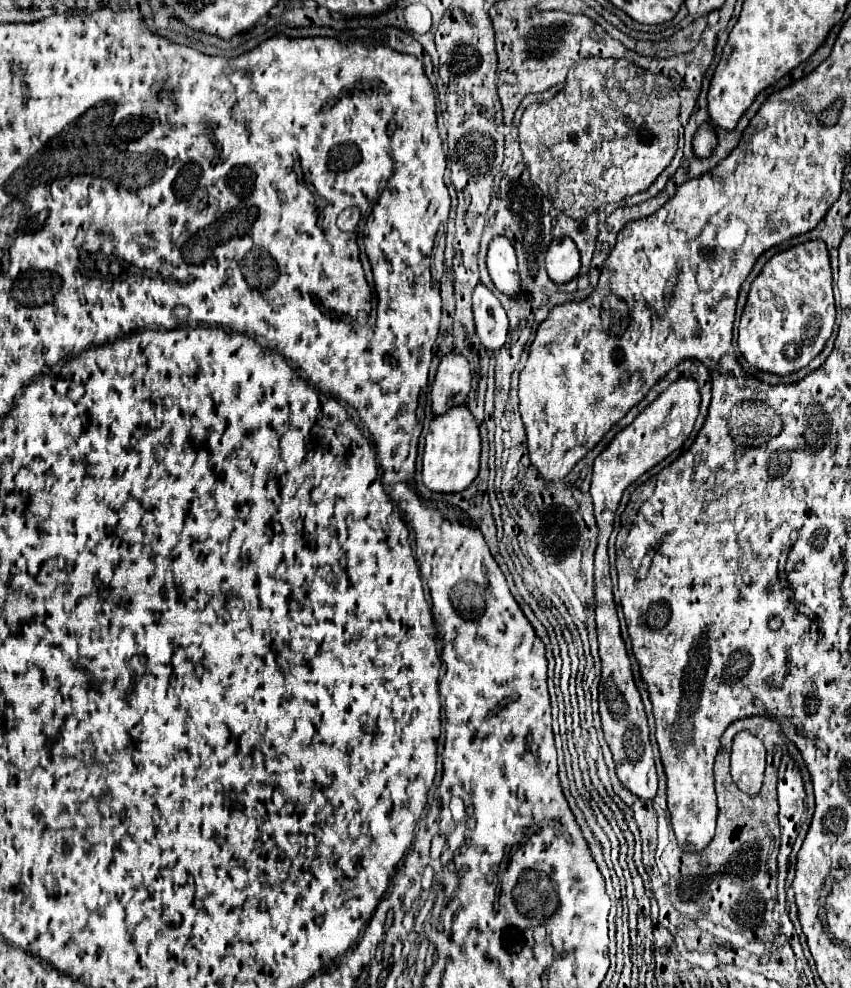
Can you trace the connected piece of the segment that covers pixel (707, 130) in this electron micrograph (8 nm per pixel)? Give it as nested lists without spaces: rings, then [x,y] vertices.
[[[712,123],[706,127],[700,127],[700,131],[694,137],[694,153],[696,157],[708,157],[710,151],[716,147],[716,137],[714,137],[714,127]]]

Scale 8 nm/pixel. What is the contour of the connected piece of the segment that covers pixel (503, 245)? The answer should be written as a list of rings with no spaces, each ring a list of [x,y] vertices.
[[[494,237],[488,245],[486,257],[488,273],[500,293],[514,297],[520,289],[520,273],[516,265],[516,253],[506,237]]]

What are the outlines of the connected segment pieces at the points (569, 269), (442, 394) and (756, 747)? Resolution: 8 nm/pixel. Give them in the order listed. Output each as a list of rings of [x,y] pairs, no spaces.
[[[570,237],[554,239],[546,253],[546,271],[554,283],[568,283],[580,271],[580,253]]]
[[[448,353],[442,357],[432,383],[432,411],[446,413],[456,405],[464,405],[470,391],[470,367],[462,355]]]
[[[738,733],[732,745],[730,757],[730,775],[740,791],[748,795],[758,795],[764,779],[766,751],[758,737],[752,733]]]

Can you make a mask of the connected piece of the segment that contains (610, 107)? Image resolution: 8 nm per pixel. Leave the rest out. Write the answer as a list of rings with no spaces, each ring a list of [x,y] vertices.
[[[588,57],[576,61],[564,87],[544,103],[524,109],[518,139],[530,179],[552,201],[554,209],[580,221],[608,203],[620,203],[646,191],[672,163],[678,149],[678,93],[668,77],[654,75],[626,59]]]

